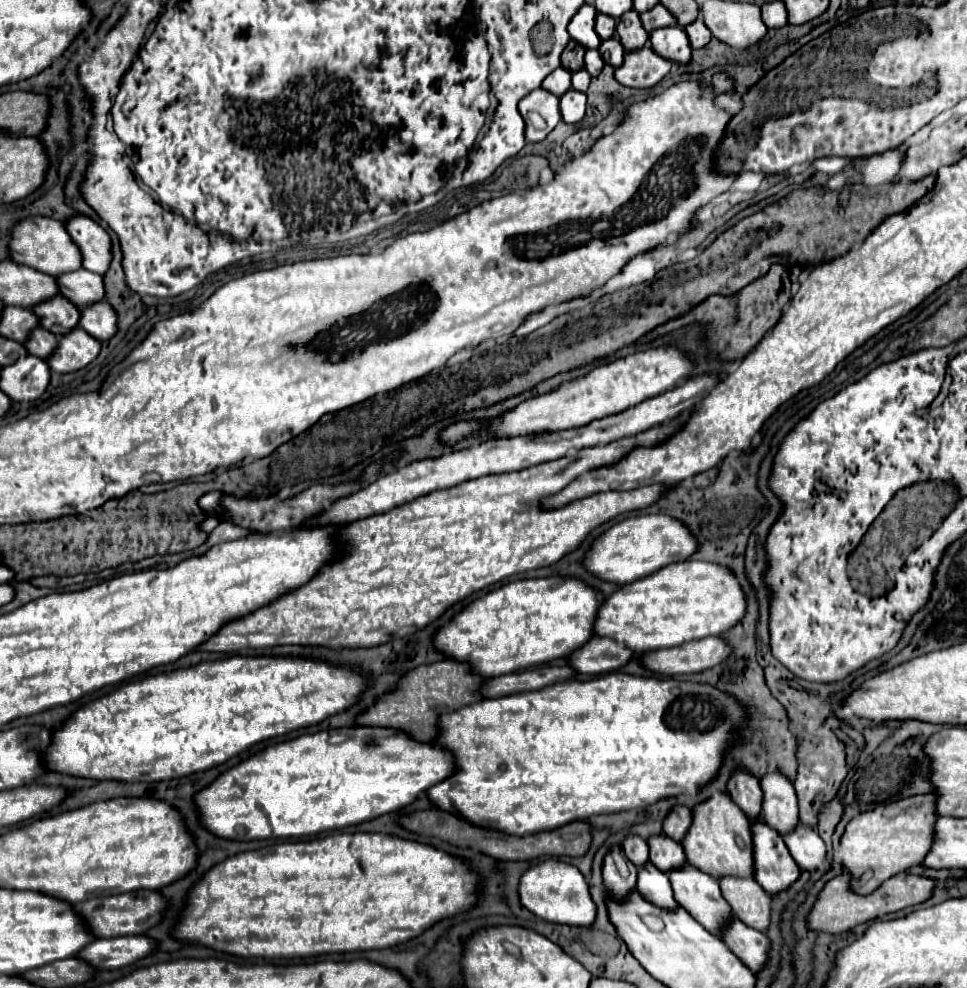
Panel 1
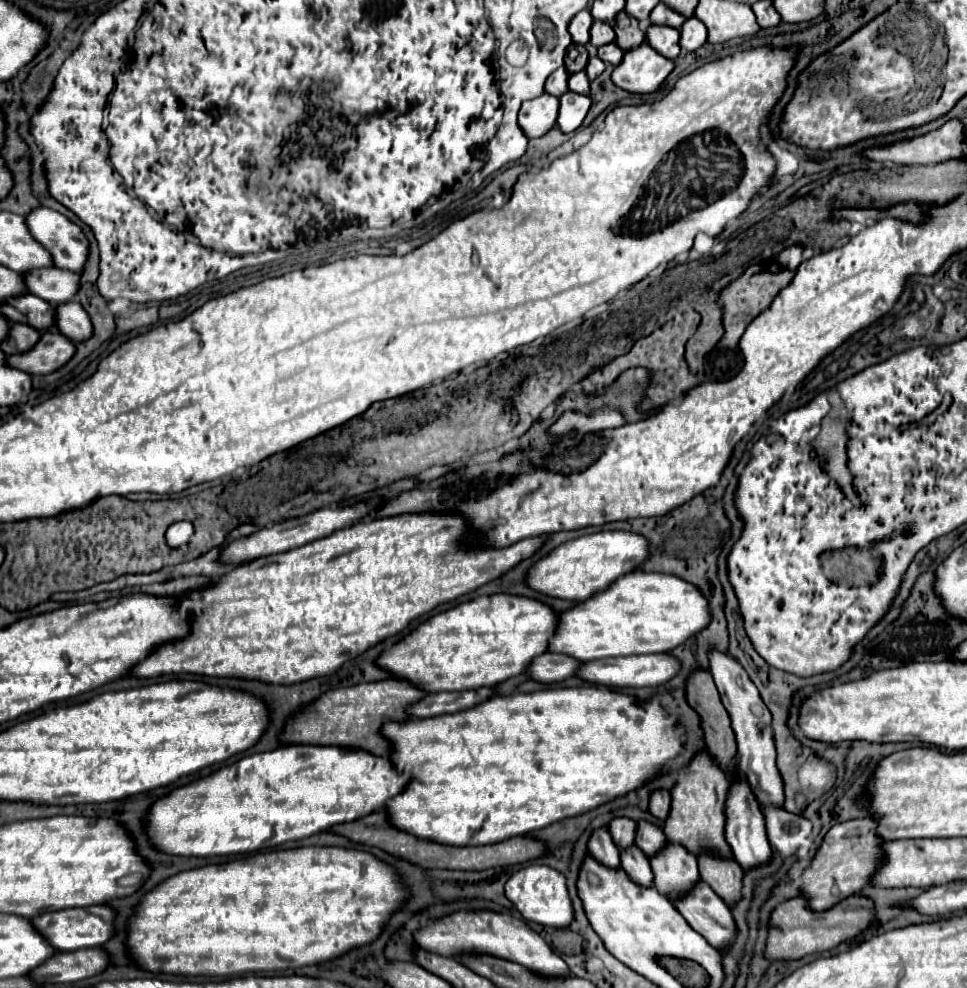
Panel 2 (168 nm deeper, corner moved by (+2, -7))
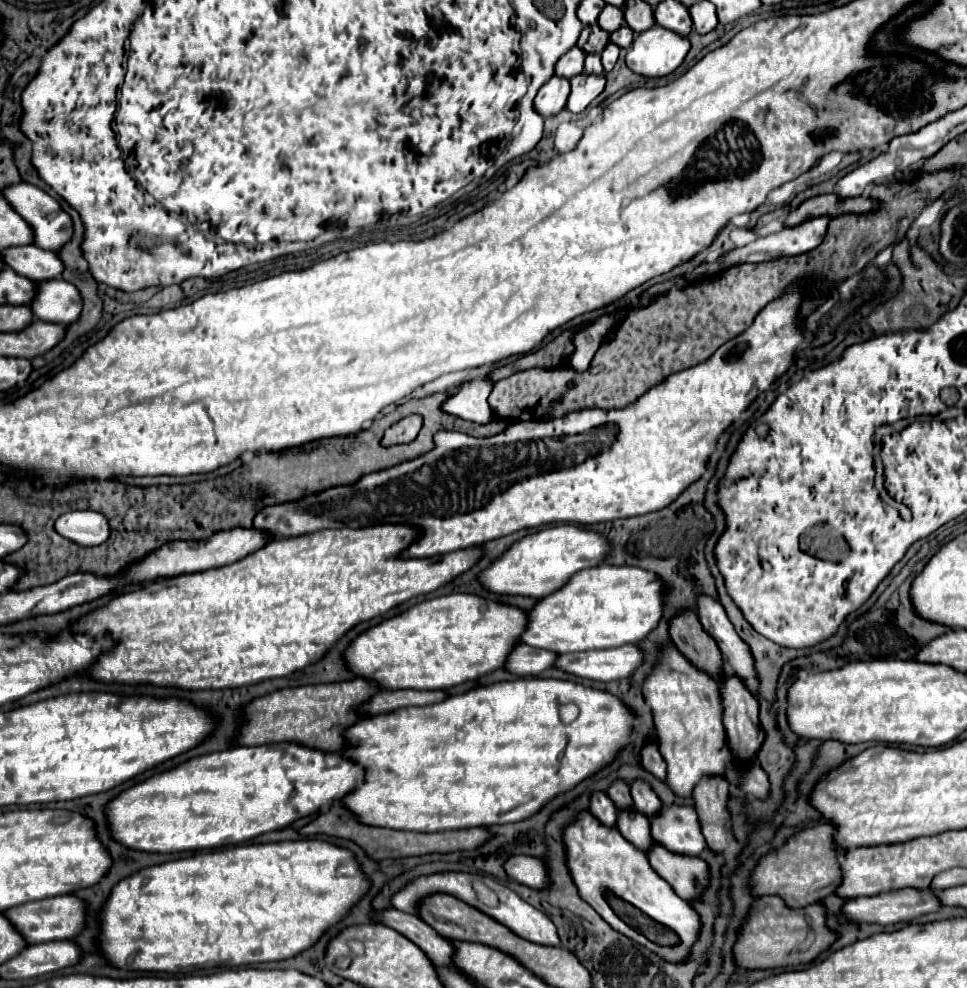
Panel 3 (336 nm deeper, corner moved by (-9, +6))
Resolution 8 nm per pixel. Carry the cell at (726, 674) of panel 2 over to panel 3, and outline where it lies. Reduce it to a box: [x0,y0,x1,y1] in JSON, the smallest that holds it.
[696,596,760,694]

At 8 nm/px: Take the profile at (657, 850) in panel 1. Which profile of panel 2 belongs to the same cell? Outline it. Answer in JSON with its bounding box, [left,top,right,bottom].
[635,821,667,857]

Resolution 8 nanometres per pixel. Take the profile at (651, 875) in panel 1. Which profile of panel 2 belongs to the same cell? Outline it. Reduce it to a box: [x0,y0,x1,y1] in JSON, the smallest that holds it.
[621,845,653,887]

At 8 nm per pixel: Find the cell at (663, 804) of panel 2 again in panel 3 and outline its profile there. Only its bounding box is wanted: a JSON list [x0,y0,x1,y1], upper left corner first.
[642,738,666,780]

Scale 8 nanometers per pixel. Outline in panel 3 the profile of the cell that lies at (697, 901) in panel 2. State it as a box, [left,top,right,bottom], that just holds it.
[646,842,708,902]

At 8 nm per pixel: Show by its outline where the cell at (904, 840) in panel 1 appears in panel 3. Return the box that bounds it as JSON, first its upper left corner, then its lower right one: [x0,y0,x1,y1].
[750,824,844,908]

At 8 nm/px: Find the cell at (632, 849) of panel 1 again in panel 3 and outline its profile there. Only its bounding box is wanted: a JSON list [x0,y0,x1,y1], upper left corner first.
[608,780,632,808]

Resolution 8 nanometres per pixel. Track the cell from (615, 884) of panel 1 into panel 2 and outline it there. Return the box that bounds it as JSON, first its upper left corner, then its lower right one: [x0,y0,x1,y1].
[589,829,621,869]

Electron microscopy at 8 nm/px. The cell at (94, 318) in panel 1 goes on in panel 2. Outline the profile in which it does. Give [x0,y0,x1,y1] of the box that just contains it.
[57,301,93,343]

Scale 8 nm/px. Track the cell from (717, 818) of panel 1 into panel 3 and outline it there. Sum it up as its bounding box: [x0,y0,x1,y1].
[642,644,726,796]

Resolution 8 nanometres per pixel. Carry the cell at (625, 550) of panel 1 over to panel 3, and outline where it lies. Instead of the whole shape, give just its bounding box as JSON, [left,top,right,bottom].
[478,524,610,598]

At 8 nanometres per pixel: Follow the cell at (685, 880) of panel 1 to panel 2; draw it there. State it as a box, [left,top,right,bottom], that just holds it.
[649,843,701,897]

